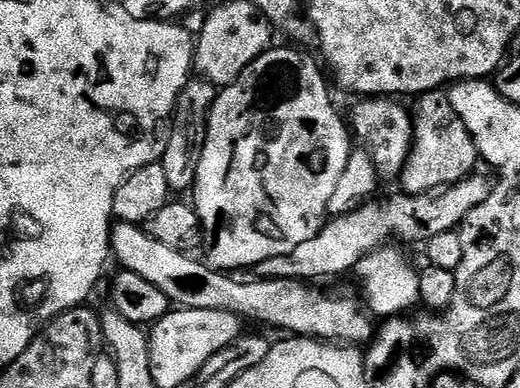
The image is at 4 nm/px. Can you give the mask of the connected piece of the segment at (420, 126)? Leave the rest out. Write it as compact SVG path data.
M433 91L430 93L419 94L420 101L411 110L412 115L412 150L404 164L404 170L400 172L398 185L401 185L403 192L410 197L422 197L435 194L437 191L443 191L449 187L456 186L459 181L467 181L473 176L472 168L478 165L478 154L476 144L466 131L464 118L457 115L454 107L450 107L447 96L443 92Z

